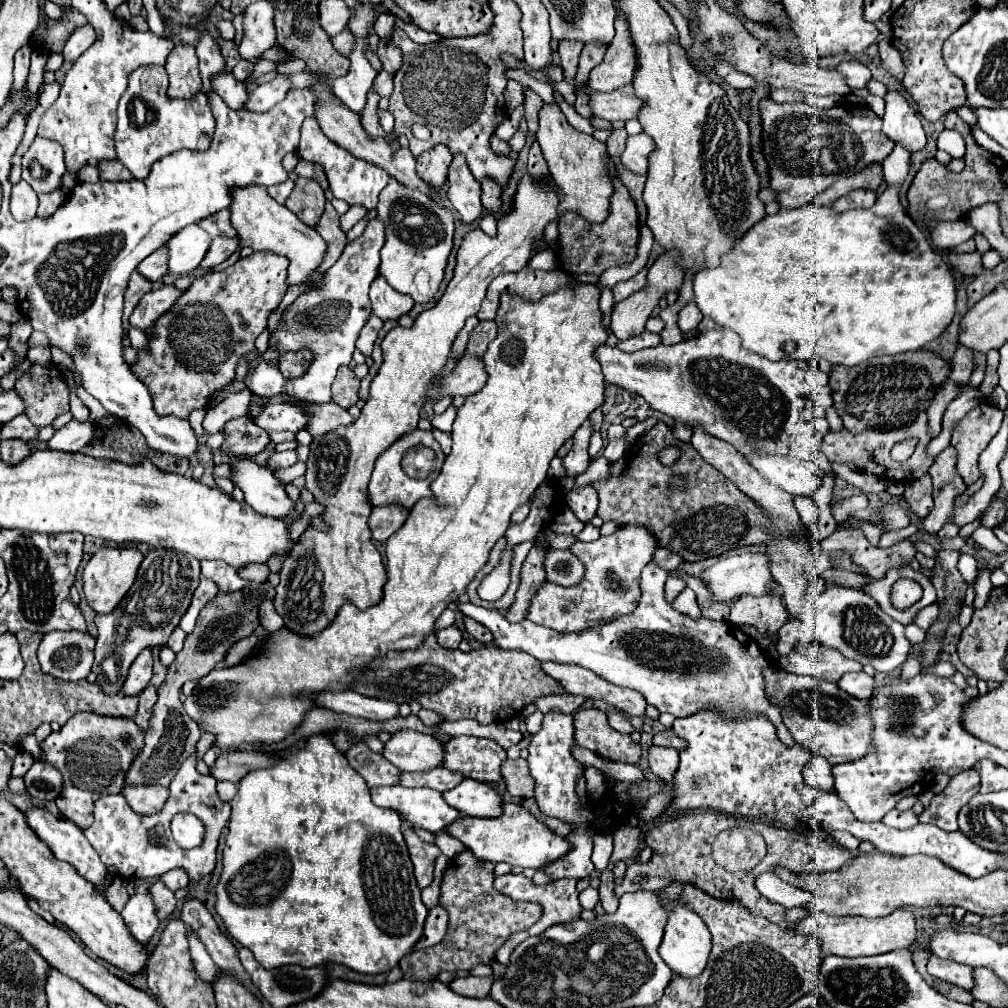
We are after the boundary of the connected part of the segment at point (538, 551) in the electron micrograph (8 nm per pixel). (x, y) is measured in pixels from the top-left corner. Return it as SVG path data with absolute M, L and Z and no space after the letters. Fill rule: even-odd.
M532 547L524 567L522 567L522 583L520 583L520 591L516 593L516 603L508 609L505 617L512 623L524 621L524 611L528 609L528 603L532 599L532 595L536 593L536 587L540 587L540 583L546 579L546 571L544 571L544 557L546 557L546 549L544 547Z

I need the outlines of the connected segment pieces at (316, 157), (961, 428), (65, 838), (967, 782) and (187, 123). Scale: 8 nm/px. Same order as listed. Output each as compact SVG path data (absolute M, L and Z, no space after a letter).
M308 119L302 127L302 137L300 137L300 145L298 145L298 157L302 157L304 161L316 163L324 167L324 173L328 177L330 183L330 191L334 193L336 199L346 201L348 205L364 205L366 209L374 209L378 203L378 195L380 191L388 185L388 173L384 173L384 169L374 167L368 161L356 159L352 153L344 151L340 145L332 143L322 129L318 127L316 119Z
M978 403L972 411L968 411L952 431L950 445L956 449L956 469L964 483L972 485L980 479L978 457L996 435L1002 425L1004 413L992 403Z
M38 807L30 809L26 813L26 817L28 817L28 823L34 829L34 833L52 849L52 853L56 855L56 859L70 863L78 871L78 875L82 875L86 881L90 881L98 891L102 891L102 893L106 891L106 887L108 887L106 865L100 861L100 857L96 855L96 851L92 851L92 845L84 837L84 833L74 827L74 823L68 823L66 819L58 819L50 811L38 809Z
M972 769L960 771L948 783L948 787L936 795L928 809L918 817L920 823L932 823L944 831L958 829L958 811L978 793L980 779Z
M144 65L130 73L128 89L124 91L118 105L118 127L116 127L116 153L134 179L146 179L154 161L180 149L206 151L214 135L214 117L208 107L206 95L200 93L196 99L170 99L166 95L168 73L164 67Z

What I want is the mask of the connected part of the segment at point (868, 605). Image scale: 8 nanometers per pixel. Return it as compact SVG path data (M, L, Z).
M830 585L814 599L814 625L822 645L840 651L844 657L854 659L862 665L872 665L878 673L892 673L898 669L910 651L910 641L904 637L904 625L888 617L872 597L860 589Z

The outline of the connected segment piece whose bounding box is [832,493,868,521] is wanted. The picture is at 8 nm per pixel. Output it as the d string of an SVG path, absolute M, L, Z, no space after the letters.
M860 493L860 497L852 497L852 499L844 499L844 501L836 503L834 509L832 509L832 513L834 513L836 521L846 521L852 511L866 509L866 507L868 507L868 497Z

